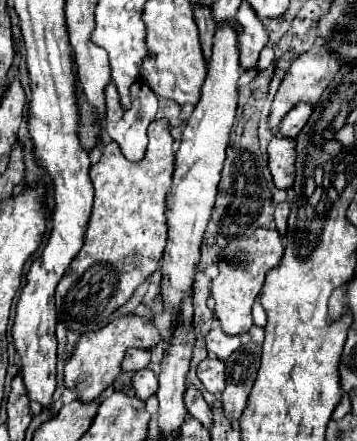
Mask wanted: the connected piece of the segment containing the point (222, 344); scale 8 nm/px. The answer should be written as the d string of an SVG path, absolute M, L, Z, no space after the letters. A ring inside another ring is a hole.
M214 325L210 329L210 333L206 335L206 349L208 353L212 353L216 359L224 361L228 355L232 355L236 349L240 347L240 337L232 337L226 335L218 325Z

